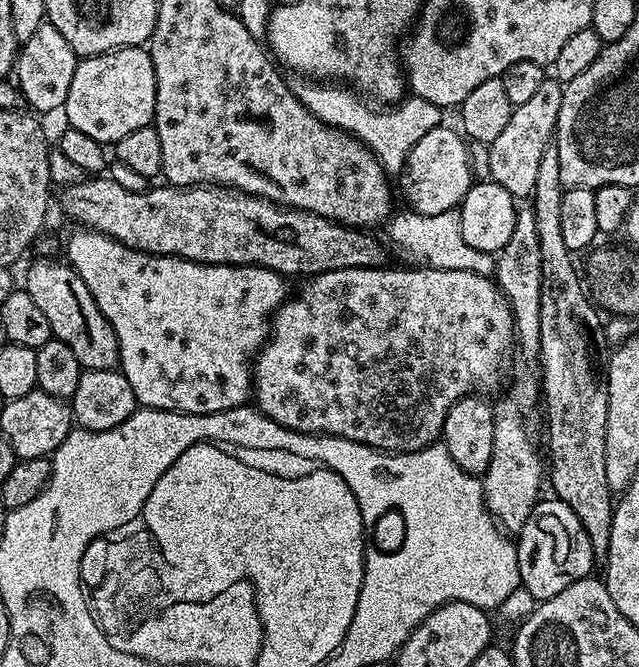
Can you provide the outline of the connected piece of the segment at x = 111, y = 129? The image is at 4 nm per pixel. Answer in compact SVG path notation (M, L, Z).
M143 47L116 48L97 56L85 56L74 70L70 94L62 109L67 127L82 130L99 144L114 146L126 134L147 128L156 114L156 75L152 59Z

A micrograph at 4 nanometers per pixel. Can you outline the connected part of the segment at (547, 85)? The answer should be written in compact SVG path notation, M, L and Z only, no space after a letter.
M545 78L542 82L542 87L539 88L529 100L513 107L509 124L502 129L502 134L498 134L498 138L494 138L492 144L487 145L489 154L488 176L494 182L498 182L498 186L506 186L506 190L510 190L510 194L514 197L523 198L524 196L524 198L528 198L532 195L542 153L546 150L548 144L553 143L556 135L558 110L562 110L563 93L564 85L561 84L559 80Z

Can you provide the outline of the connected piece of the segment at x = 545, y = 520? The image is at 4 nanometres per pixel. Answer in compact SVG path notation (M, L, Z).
M557 498L541 499L534 506L530 518L515 537L518 570L523 588L530 590L536 601L554 598L566 590L570 582L578 582L593 571L594 559L590 540L569 505Z

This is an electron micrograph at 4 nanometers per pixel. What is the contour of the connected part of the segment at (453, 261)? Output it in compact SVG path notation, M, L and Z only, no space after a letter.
M448 206L437 211L437 214L418 214L411 210L397 211L387 221L388 236L392 244L405 256L412 266L426 268L445 268L446 270L466 270L483 276L492 276L494 260L487 252L474 250L460 240L461 212L458 208Z

